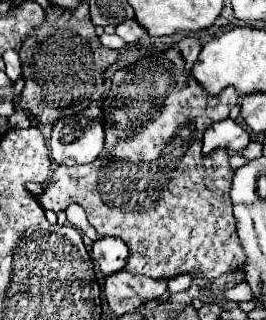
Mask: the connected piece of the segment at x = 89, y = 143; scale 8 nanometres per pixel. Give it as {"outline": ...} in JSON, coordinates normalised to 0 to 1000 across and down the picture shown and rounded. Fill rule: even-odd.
{"outline":[[[346,328],[293,359],[233,366],[195,397],[188,484],[226,516],[346,509],[391,459],[383,341]]]}

